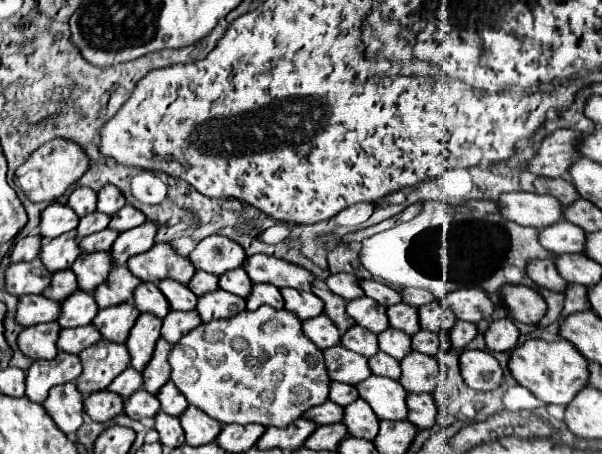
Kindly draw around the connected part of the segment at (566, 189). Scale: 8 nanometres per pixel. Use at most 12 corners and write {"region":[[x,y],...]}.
{"region":[[538,177],[536,193],[556,197],[564,207],[578,199],[570,179]]}

